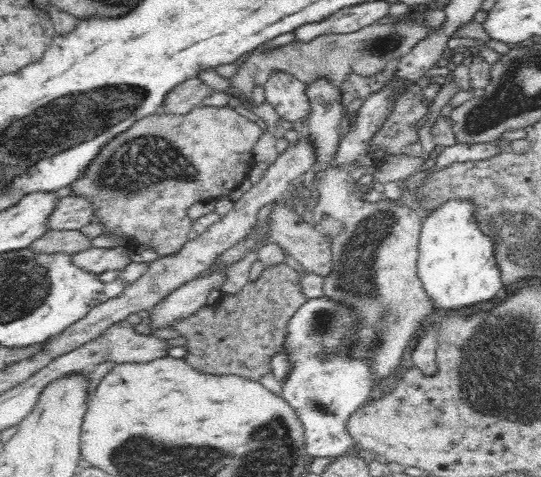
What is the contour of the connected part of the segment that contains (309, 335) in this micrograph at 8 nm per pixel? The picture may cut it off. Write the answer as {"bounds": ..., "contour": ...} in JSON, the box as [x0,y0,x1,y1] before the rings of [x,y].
{"bounds":[280,295,379,457],"contour":[[[325,295],[308,298],[308,301],[286,320],[282,350],[287,355],[291,368],[286,380],[282,382],[283,393],[280,396],[295,410],[305,427],[309,457],[341,457],[355,451],[355,442],[348,433],[347,422],[377,393],[376,387],[379,384],[372,369],[372,358],[356,356],[355,350],[360,345],[360,338],[356,338],[356,332],[364,327],[363,321],[362,316],[352,306]]]}

